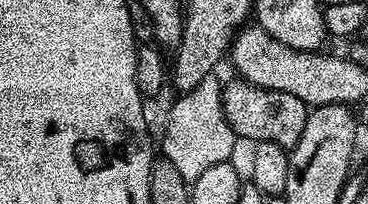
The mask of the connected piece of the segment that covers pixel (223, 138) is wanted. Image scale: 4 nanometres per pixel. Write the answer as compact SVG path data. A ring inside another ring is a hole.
M212 75L201 79L197 87L188 93L179 93L176 101L172 103L171 110L167 113L167 126L163 129L162 156L177 167L181 179L187 182L195 181L208 167L216 163L225 163L234 158L237 138L233 127L225 119L223 110L223 86L222 80Z

